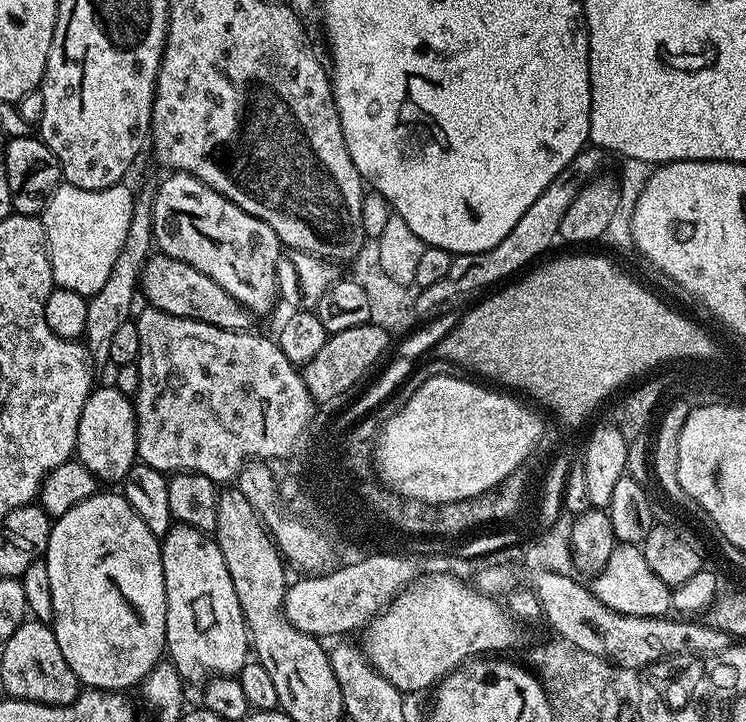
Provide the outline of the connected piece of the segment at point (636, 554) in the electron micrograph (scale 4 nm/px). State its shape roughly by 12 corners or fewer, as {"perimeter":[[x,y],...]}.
{"perimeter":[[617,543],[590,580],[606,606],[660,618],[672,588],[643,547]]}

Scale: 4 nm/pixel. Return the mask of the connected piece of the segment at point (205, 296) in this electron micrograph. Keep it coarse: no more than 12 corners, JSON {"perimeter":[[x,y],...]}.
{"perimeter":[[149,255],[143,299],[160,312],[219,328],[245,327],[241,308],[206,274]]}

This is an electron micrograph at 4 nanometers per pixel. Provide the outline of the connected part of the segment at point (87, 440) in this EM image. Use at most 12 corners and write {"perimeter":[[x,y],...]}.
{"perimeter":[[93,387],[75,459],[119,485],[137,463],[129,397]]}

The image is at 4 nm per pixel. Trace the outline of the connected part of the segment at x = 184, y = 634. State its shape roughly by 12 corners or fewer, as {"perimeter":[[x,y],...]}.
{"perimeter":[[215,539],[160,540],[167,651],[239,673],[250,633]]}

